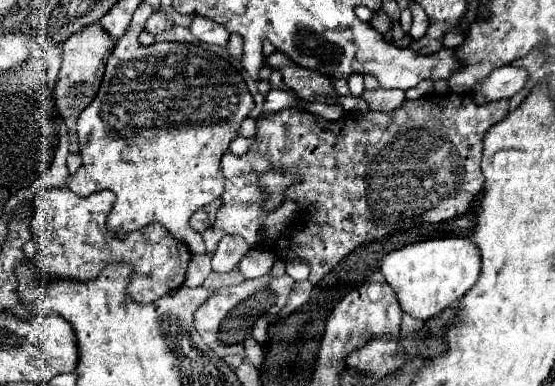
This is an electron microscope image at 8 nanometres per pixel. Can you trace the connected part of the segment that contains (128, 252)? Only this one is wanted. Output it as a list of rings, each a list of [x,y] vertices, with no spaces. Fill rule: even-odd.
[[[67,187],[45,189],[45,191],[39,191],[35,195],[32,201],[33,219],[29,228],[33,233],[33,239],[38,243],[35,259],[31,261],[39,273],[37,281],[41,285],[51,283],[55,279],[91,281],[101,273],[103,265],[107,265],[107,263],[129,263],[135,273],[129,281],[127,297],[131,297],[131,301],[135,301],[135,303],[151,303],[155,299],[171,293],[173,289],[181,287],[185,281],[187,265],[191,261],[191,253],[187,251],[187,247],[181,245],[181,241],[175,241],[171,237],[171,233],[167,233],[167,229],[163,229],[161,225],[147,225],[139,231],[127,233],[123,237],[115,237],[115,233],[111,233],[107,229],[107,215],[111,211],[111,199],[113,199],[111,191],[99,191],[99,193],[89,195],[89,197],[77,197]]]

